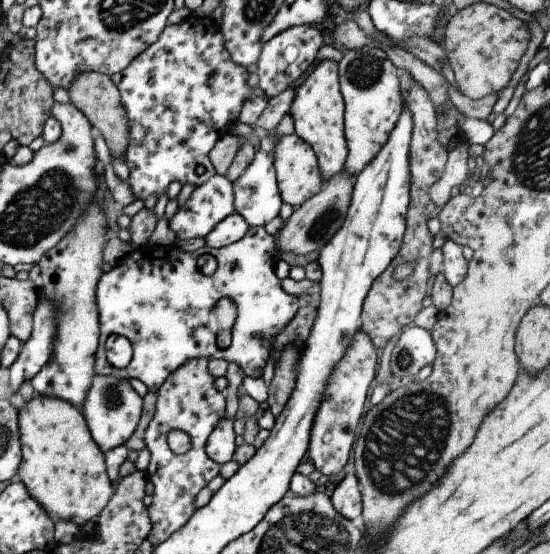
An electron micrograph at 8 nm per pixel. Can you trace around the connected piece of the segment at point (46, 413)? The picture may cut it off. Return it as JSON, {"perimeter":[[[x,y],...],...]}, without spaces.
{"perimeter":[[[33,394],[31,399],[17,409],[17,427],[20,443],[21,463],[17,468],[16,479],[23,483],[27,493],[37,501],[51,521],[71,521],[82,527],[91,517],[107,505],[114,488],[105,473],[104,453],[99,451],[91,439],[85,419],[75,406],[55,397]]]}

